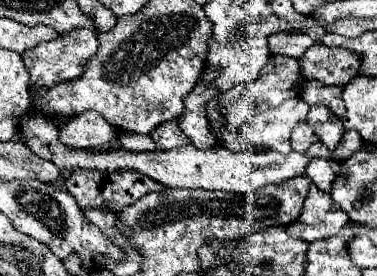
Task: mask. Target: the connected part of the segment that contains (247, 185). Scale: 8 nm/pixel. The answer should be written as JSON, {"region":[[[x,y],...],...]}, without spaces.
{"region":[[[29,114],[29,118],[25,116],[19,122],[19,128],[25,136],[25,144],[41,158],[51,160],[59,170],[77,170],[77,168],[85,168],[85,170],[105,170],[105,172],[113,172],[113,170],[135,170],[141,172],[145,176],[149,176],[151,180],[167,186],[167,188],[203,188],[203,190],[225,190],[225,192],[235,192],[235,194],[249,194],[255,192],[257,188],[263,188],[269,184],[279,184],[294,177],[305,174],[305,166],[309,164],[309,160],[313,156],[321,156],[321,158],[349,158],[353,156],[359,148],[361,148],[361,134],[359,132],[351,132],[345,130],[343,134],[343,142],[337,144],[335,152],[329,152],[329,148],[325,148],[321,142],[315,142],[305,154],[299,152],[291,152],[291,154],[279,154],[279,152],[261,152],[261,154],[249,154],[249,152],[229,152],[227,148],[211,148],[211,150],[199,150],[195,146],[183,146],[183,148],[175,148],[169,152],[129,152],[123,148],[115,148],[115,150],[77,150],[77,148],[69,148],[65,144],[61,144],[57,140],[57,126],[55,128],[47,128],[45,124],[45,116],[41,114]]]}

